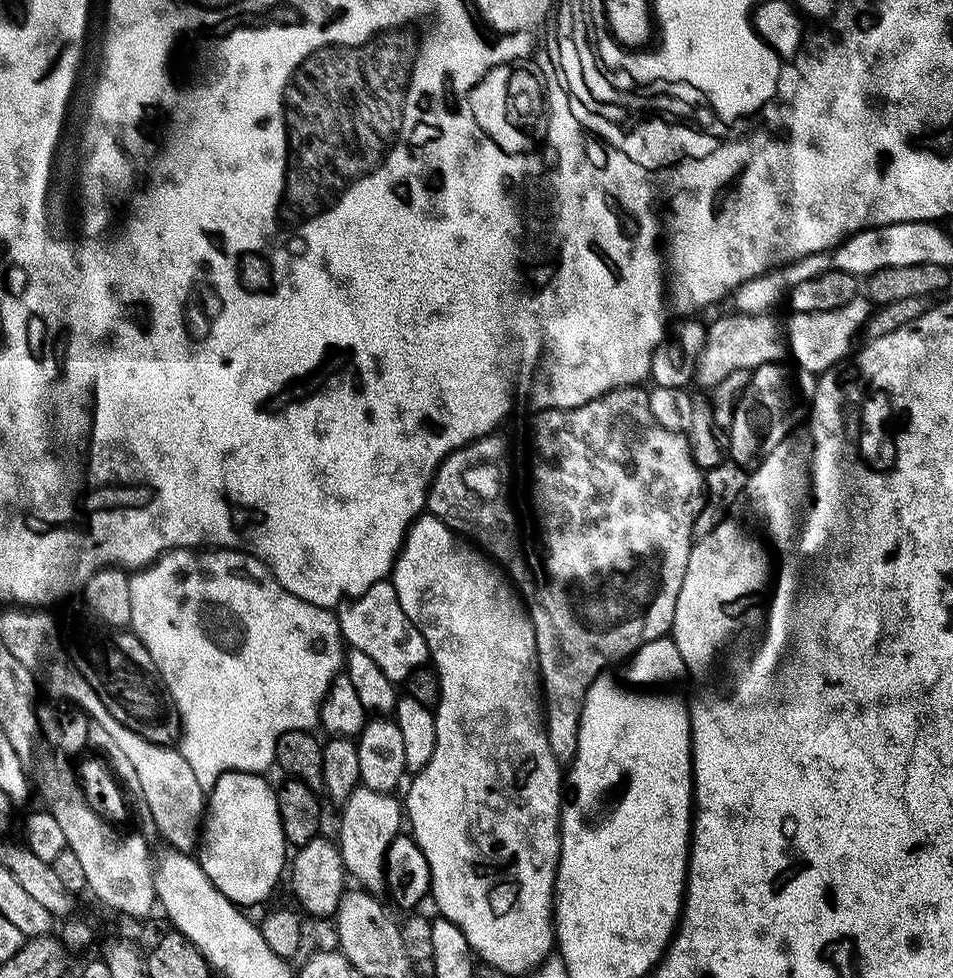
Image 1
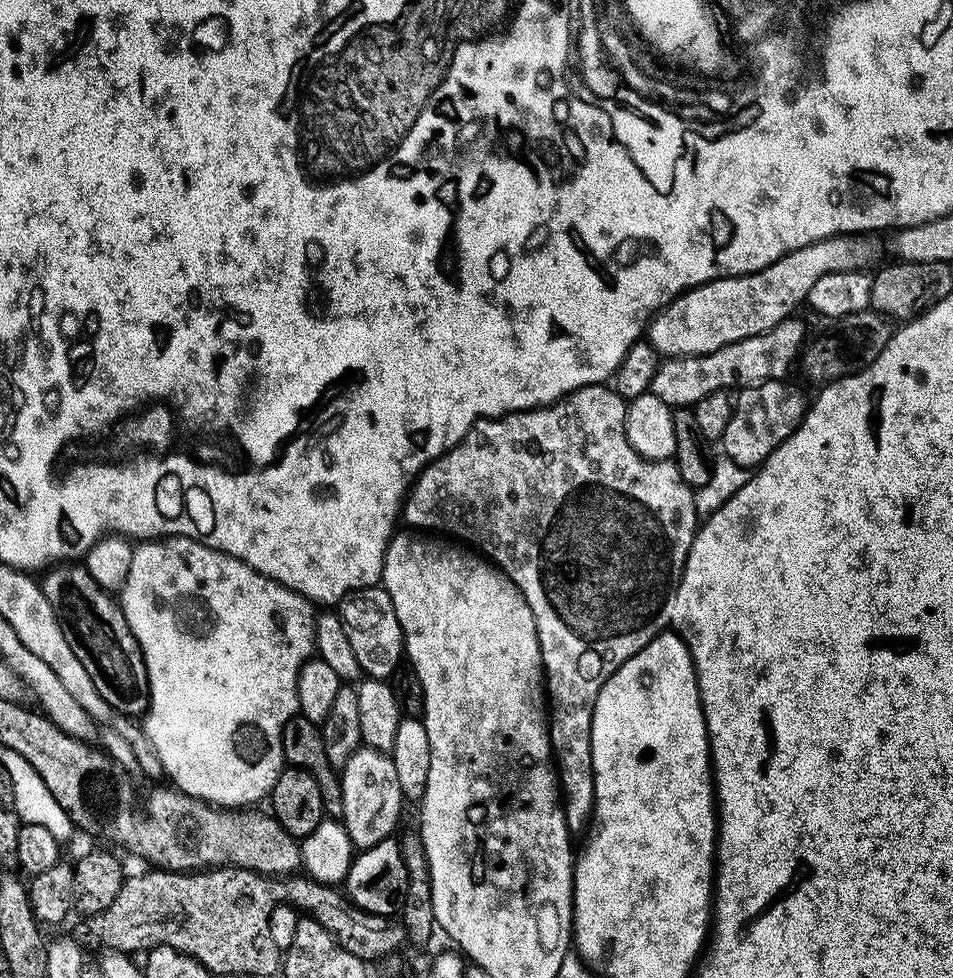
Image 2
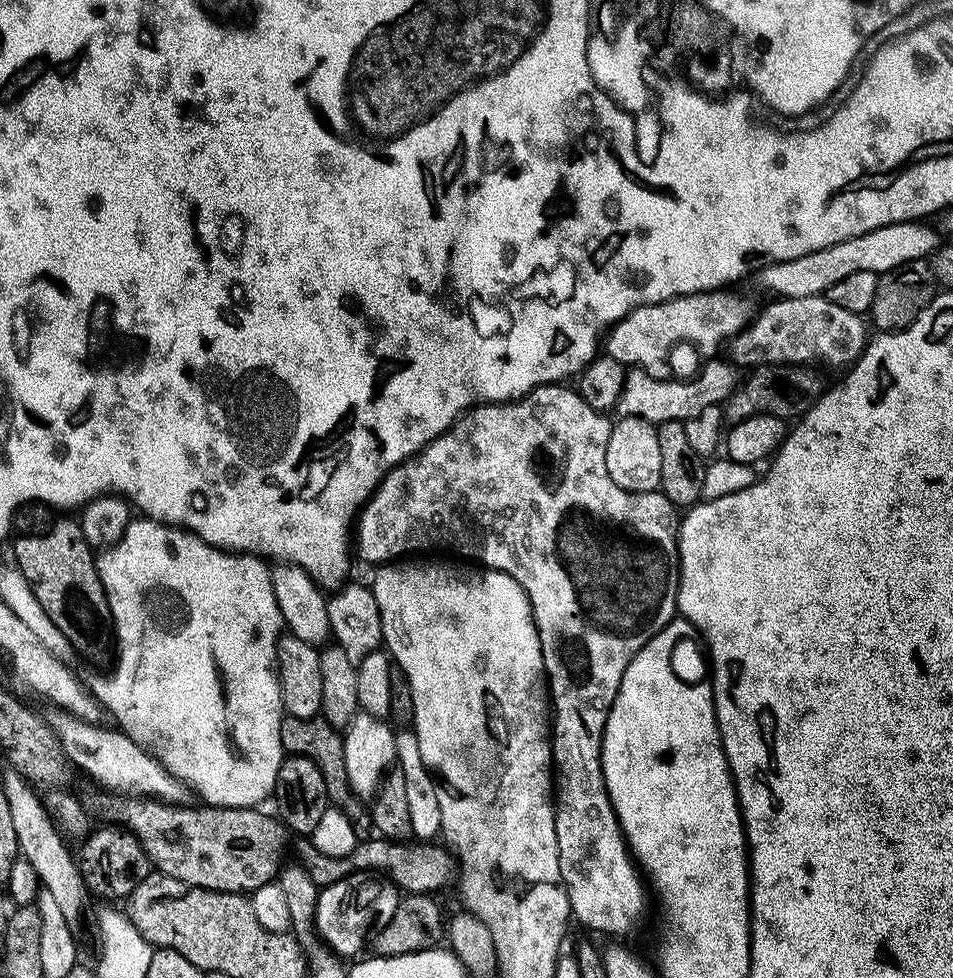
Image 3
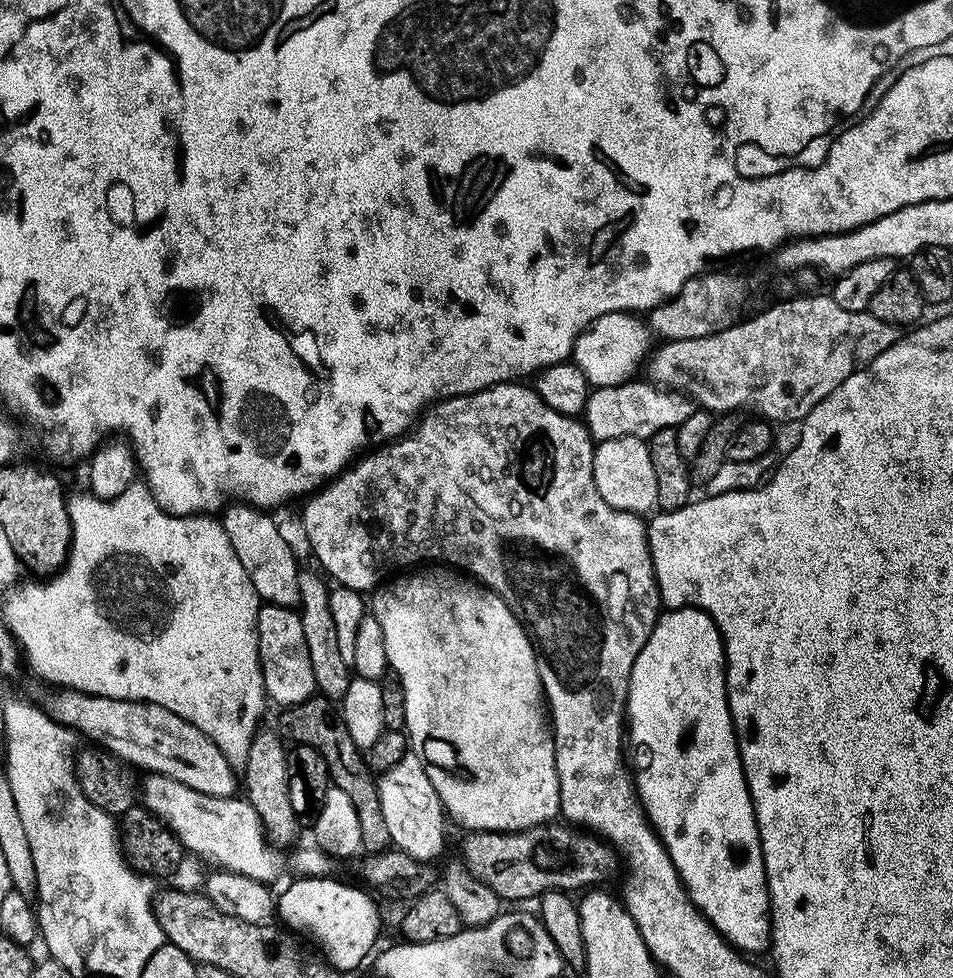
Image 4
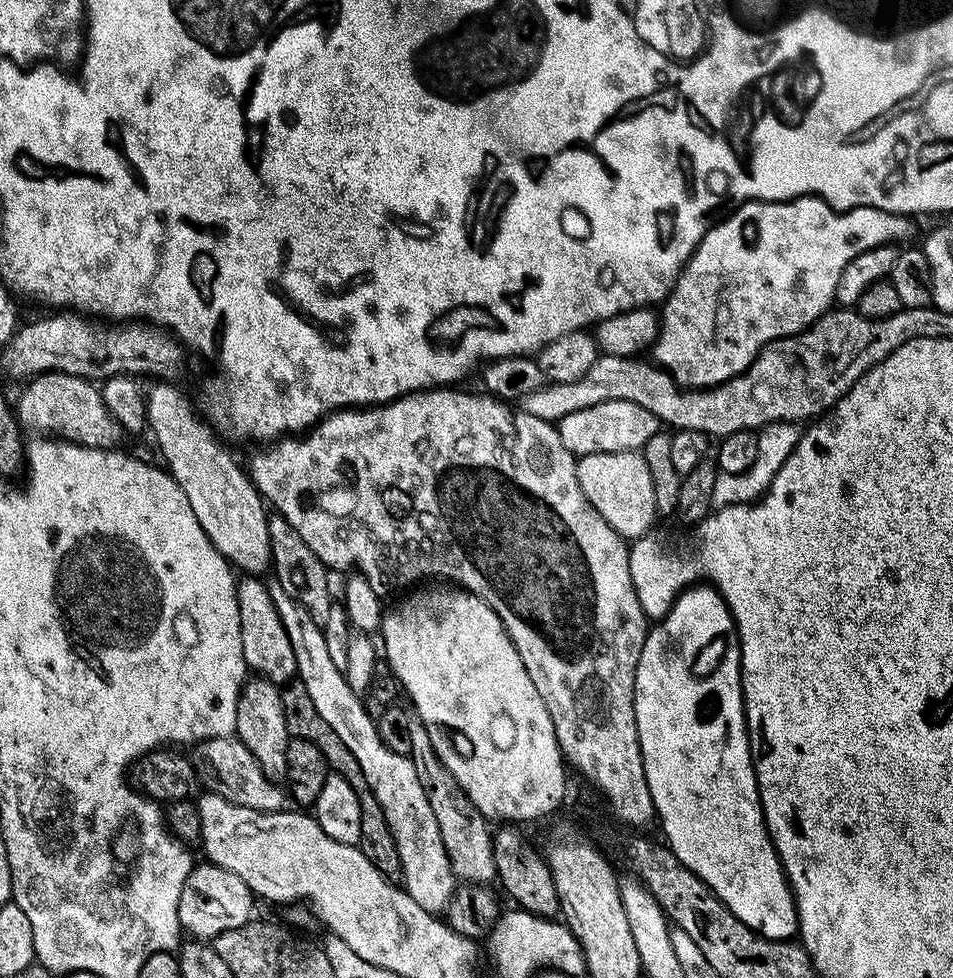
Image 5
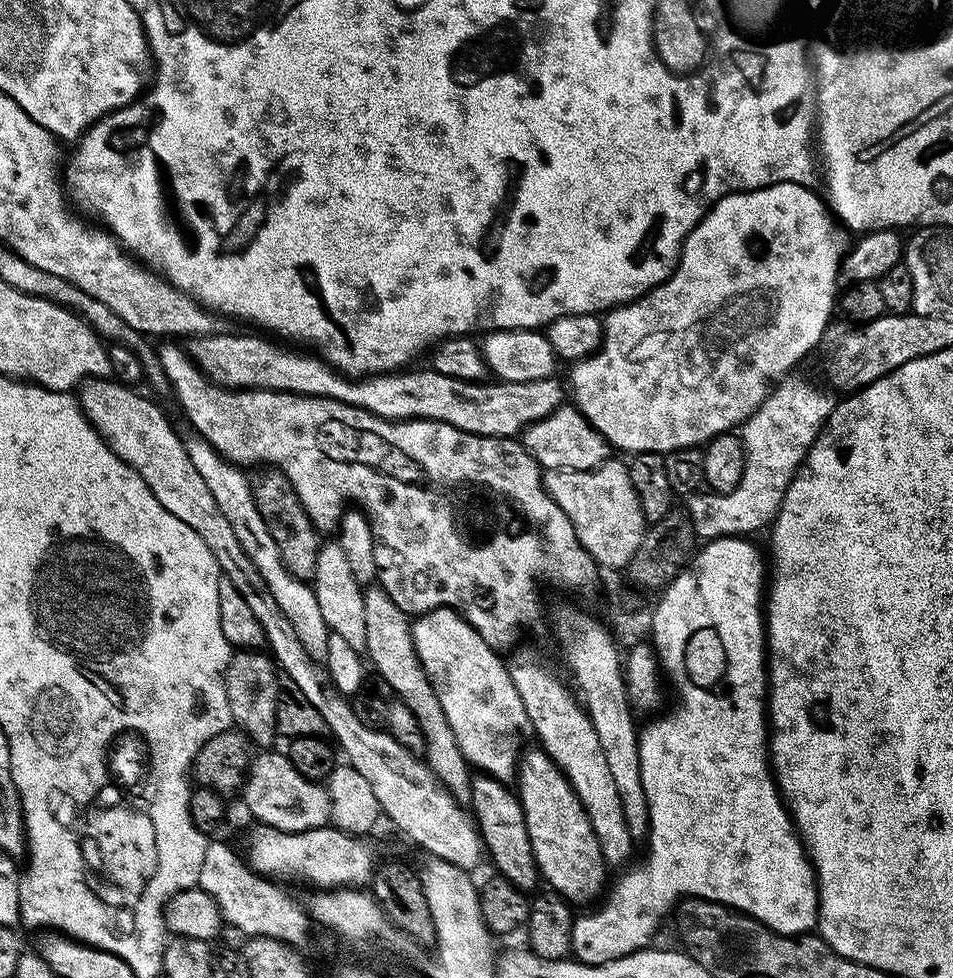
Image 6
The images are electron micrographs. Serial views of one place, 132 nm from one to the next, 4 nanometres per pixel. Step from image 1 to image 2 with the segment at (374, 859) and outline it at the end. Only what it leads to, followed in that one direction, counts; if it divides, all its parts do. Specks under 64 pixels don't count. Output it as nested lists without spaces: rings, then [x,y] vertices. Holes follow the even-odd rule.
[[[361,746],[340,772],[340,785],[344,811],[342,823],[350,834],[353,849],[369,848],[395,833],[392,831],[400,820],[400,807],[405,807],[406,801],[403,790],[398,786],[398,773],[394,771],[389,753]]]

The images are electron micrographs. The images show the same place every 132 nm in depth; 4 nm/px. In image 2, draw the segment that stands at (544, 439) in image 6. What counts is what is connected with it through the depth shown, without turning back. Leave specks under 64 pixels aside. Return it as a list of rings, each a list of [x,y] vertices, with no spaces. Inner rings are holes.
[[[796,319],[783,320],[761,336],[730,342],[730,346],[722,346],[705,356],[665,359],[656,365],[650,392],[662,398],[662,402],[666,402],[669,408],[675,410],[695,406],[699,400],[706,398],[706,394],[733,390],[732,388],[748,388],[751,384],[764,386],[769,382],[783,381],[784,375],[799,361],[806,344],[804,324]]]

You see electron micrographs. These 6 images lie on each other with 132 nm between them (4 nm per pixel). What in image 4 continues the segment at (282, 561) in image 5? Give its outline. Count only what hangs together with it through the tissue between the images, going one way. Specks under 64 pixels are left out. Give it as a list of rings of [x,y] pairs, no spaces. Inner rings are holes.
[[[304,570],[300,573],[298,611],[302,622],[302,631],[306,637],[306,650],[310,650],[310,666],[314,666],[316,691],[321,696],[327,696],[333,702],[340,702],[343,701],[346,690],[354,678],[354,672],[346,662],[346,658],[342,658],[342,654],[338,651],[334,614],[330,614],[329,585],[324,585],[325,577],[319,571],[316,572]]]

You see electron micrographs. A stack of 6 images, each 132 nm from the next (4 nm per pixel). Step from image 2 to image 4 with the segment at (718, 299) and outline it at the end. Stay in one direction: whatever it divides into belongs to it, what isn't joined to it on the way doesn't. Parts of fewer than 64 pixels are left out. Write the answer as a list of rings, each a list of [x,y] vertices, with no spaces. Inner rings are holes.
[[[630,312],[602,314],[576,340],[576,345],[572,347],[570,360],[571,363],[578,366],[578,370],[582,370],[582,374],[586,377],[592,388],[605,388],[606,386],[627,384],[629,380],[637,375],[636,367],[639,364],[641,367],[647,361],[650,349],[653,347],[652,340],[654,341],[654,333],[651,327],[639,315]]]

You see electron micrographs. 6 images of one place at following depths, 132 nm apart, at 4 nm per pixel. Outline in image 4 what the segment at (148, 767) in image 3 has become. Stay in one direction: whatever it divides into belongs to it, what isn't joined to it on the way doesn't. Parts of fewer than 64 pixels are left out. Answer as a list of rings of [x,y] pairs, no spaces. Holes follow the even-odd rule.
[[[148,774],[143,777],[142,784],[142,804],[153,815],[176,835],[177,839],[184,844],[189,853],[201,856],[204,860],[213,860],[213,865],[229,872],[237,872],[243,876],[249,876],[255,880],[273,882],[280,876],[280,856],[275,847],[270,843],[264,834],[264,827],[254,810],[254,806],[248,803],[247,799],[237,798],[236,796],[211,796],[202,794],[198,790],[190,790],[190,786],[182,786],[169,776],[157,776]]]

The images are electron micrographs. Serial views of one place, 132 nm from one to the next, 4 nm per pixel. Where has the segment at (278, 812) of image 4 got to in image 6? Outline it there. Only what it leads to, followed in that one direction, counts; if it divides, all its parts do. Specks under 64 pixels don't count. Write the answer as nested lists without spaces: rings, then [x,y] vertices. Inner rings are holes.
[[[236,650],[232,660],[224,671],[226,698],[230,702],[232,724],[248,737],[253,745],[268,746],[272,739],[277,739],[276,699],[280,693],[281,677],[278,665],[271,655],[264,650]]]

